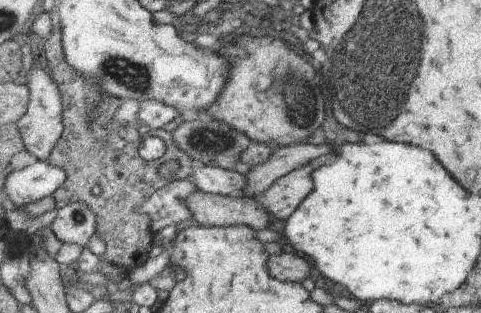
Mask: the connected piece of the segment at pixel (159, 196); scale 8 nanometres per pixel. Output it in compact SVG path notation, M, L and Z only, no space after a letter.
M191 177L179 180L173 180L168 186L158 190L147 204L144 206L143 210L146 214L152 216L152 228L156 232L159 227L175 224L178 227L185 225L185 223L194 221L194 212L188 208L186 200L198 192L198 186L192 181Z

